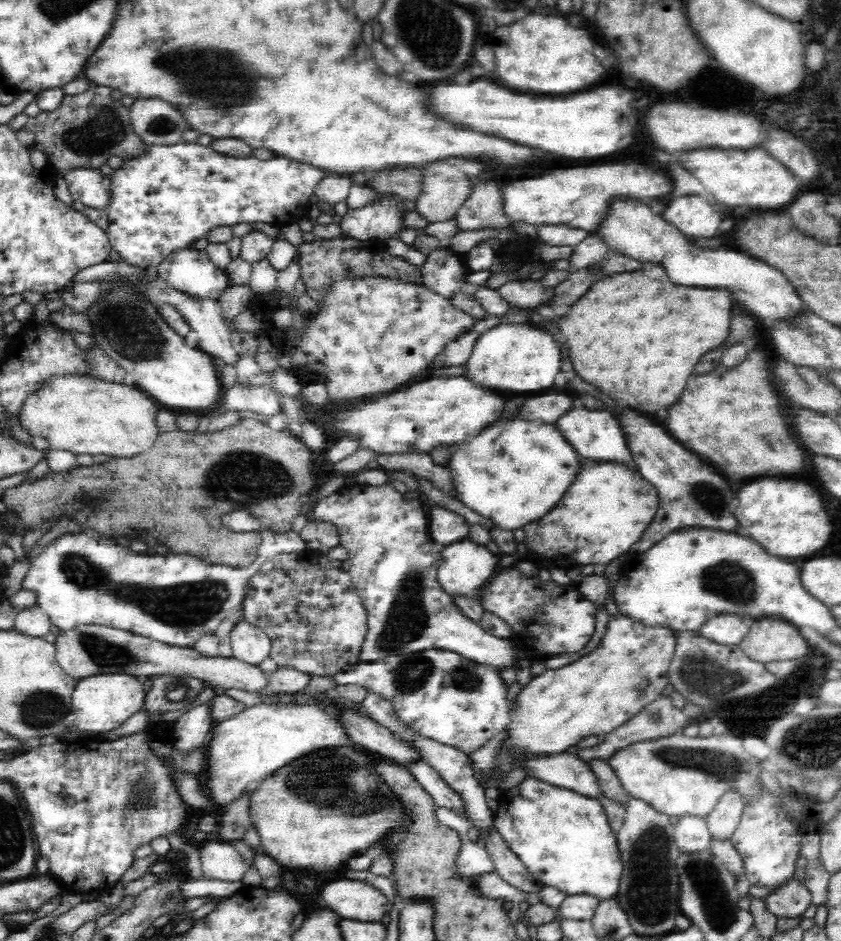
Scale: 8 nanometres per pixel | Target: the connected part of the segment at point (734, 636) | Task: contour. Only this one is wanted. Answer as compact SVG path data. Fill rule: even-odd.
M723 614L709 619L698 633L708 641L722 645L739 645L746 633L750 632L750 624L754 622L748 616L740 618L734 614Z

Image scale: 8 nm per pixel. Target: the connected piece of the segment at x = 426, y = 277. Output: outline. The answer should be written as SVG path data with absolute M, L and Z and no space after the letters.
M448 247L435 250L427 256L421 266L423 284L451 302L452 296L460 292L467 272L463 257L454 254Z

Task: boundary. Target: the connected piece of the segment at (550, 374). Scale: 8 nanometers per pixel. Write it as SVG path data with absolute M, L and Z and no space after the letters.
M507 323L496 325L490 330L484 331L476 338L468 360L466 360L465 377L473 380L475 385L496 392L540 392L552 386L554 376L560 372L560 350L558 344L552 340L552 336L544 334L539 327L526 326L526 323Z

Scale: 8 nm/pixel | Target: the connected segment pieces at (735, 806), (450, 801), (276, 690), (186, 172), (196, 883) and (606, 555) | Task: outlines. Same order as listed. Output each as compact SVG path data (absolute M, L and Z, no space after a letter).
M726 791L707 815L707 827L711 838L729 840L732 832L738 826L743 806L744 801L738 791Z
M418 760L414 763L404 764L404 766L410 771L410 775L416 779L416 782L421 784L427 793L430 793L436 807L446 806L446 808L452 808L464 816L462 799L448 787L448 784L440 778L440 775L430 765Z
M278 667L276 672L269 674L268 684L258 690L258 696L262 700L260 704L268 704L272 699L279 699L282 695L294 695L304 690L311 676L292 667Z
M180 142L174 145L148 145L139 157L131 158L125 161L124 168L116 170L111 178L111 198L107 204L108 232L107 236L114 252L118 252L122 261L134 265L141 269L156 270L156 267L170 256L171 252L186 249L192 242L202 238L209 230L216 227L231 227L232 225L246 223L247 225L254 222L266 222L273 226L284 226L293 223L303 223L307 209L310 206L309 198L315 193L315 186L324 180L324 177L342 174L330 171L322 171L321 168L312 167L311 164L299 163L296 160L284 157L273 156L268 160L259 160L255 157L230 157L222 153L216 153L209 146L200 146L200 144L185 144Z
M198 878L187 880L178 886L180 895L188 900L192 898L215 897L225 899L238 892L242 888L243 882L224 882L222 880L212 880Z
M604 463L600 466L581 466L574 484L566 488L562 500L558 500L558 508L550 510L541 519L525 524L522 542L530 554L542 556L550 560L550 565L566 569L564 566L581 568L585 565L608 565L617 557L628 552L636 540L640 540L642 532L650 524L652 516L658 508L657 488L649 481L642 479L640 473L623 464Z

